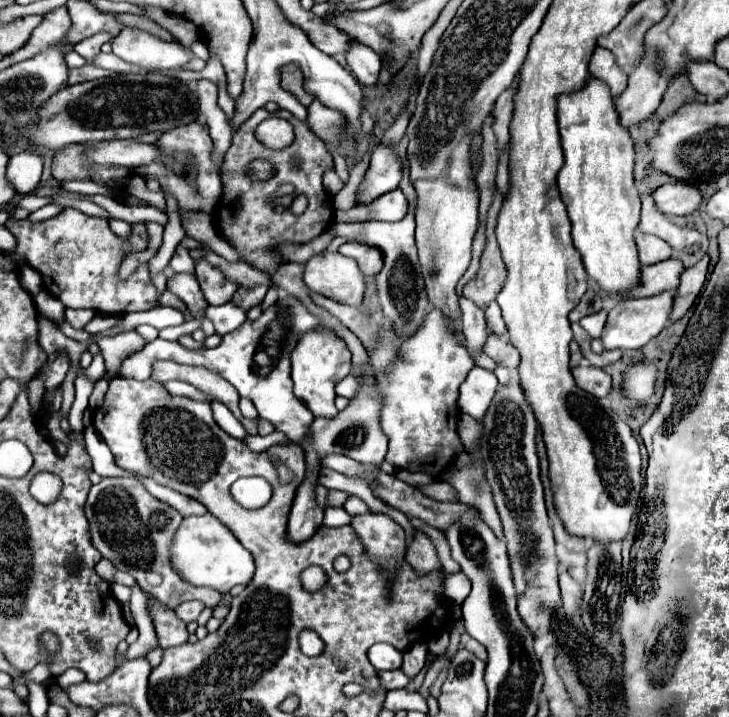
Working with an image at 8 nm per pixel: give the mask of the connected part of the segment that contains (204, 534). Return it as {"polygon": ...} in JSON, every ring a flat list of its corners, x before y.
{"polygon":[[209,512,203,516,183,518,171,544,171,556,171,562,181,578,195,586,211,586,221,594,229,592,235,584,249,584,255,574,253,556,241,546,225,524,221,524]]}

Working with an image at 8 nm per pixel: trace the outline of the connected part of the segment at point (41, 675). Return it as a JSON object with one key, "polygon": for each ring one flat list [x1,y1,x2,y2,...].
{"polygon":[[43,660,43,662,39,662,31,672,27,672,25,676,23,676,23,680,27,682,27,680,33,680,33,682,47,682,51,678,51,670,49,670,49,660]]}

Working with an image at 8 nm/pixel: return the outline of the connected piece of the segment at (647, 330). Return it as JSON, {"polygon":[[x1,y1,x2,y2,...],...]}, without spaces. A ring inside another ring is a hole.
{"polygon":[[665,290,665,292,649,296,649,298,625,298,625,300,617,302,609,310,609,318,607,318,607,324,601,334,605,350,643,348,651,338,659,336,659,332,663,332,663,328,667,328,671,324,669,314,673,308,673,298,675,298,675,292]]}

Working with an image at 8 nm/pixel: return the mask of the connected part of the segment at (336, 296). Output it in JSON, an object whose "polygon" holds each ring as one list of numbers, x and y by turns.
{"polygon":[[329,250,305,262,303,282,309,290,349,306,359,306,365,290,365,276,359,272,355,260]]}

